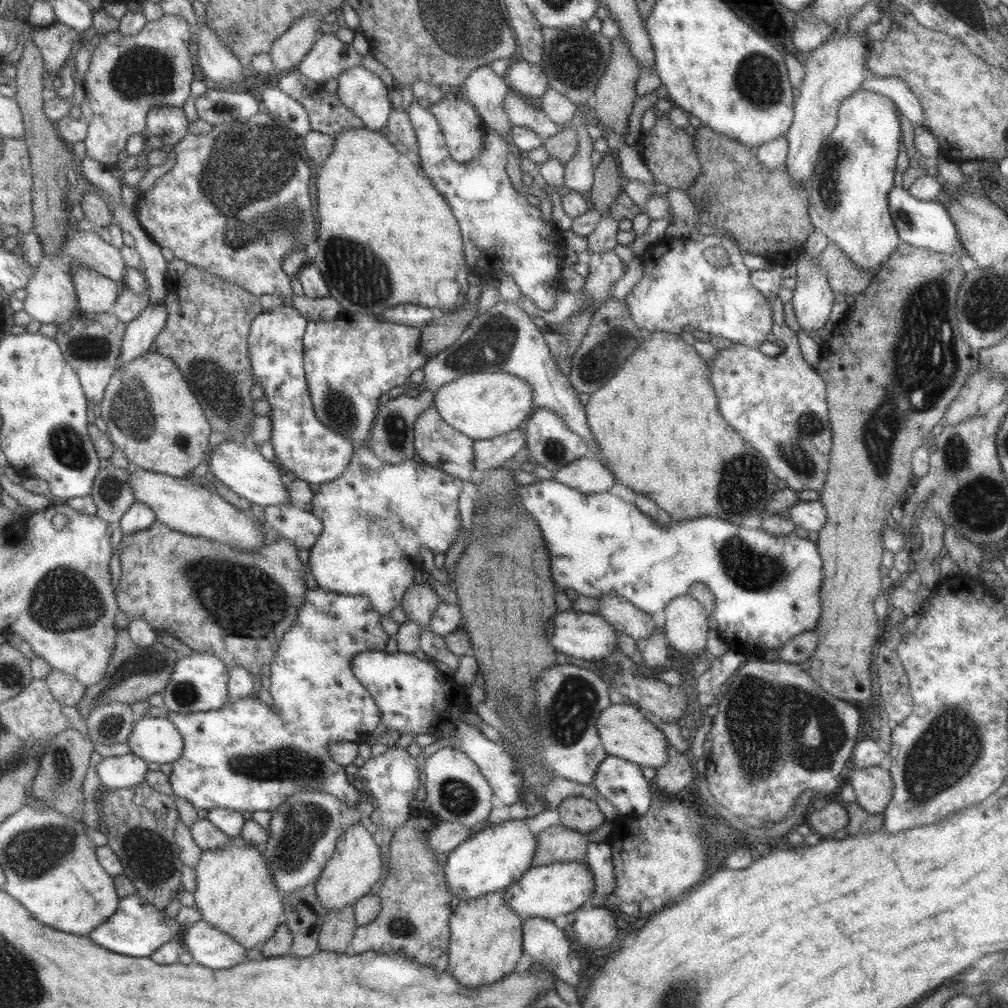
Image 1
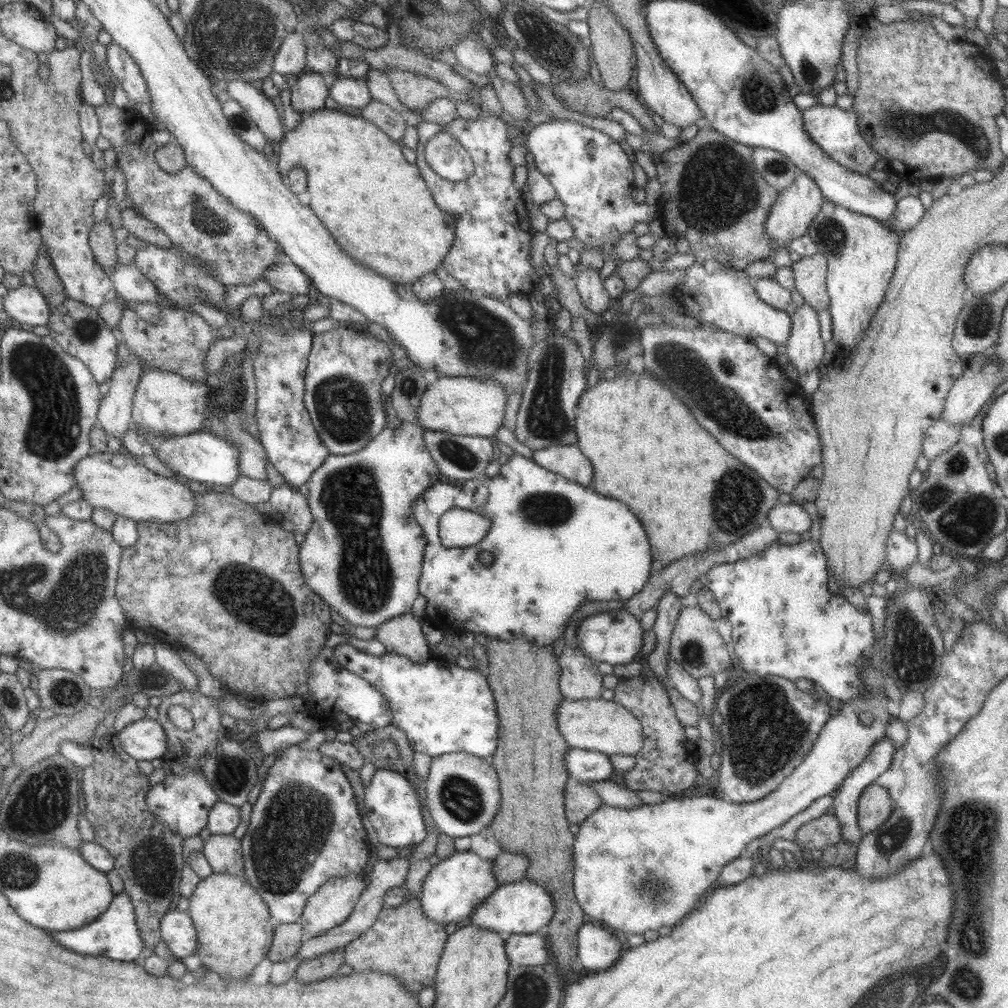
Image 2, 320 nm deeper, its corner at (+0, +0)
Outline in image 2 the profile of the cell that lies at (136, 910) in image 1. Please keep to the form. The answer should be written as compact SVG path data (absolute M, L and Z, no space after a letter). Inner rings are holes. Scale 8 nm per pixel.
M124 892L113 895L109 906L95 920L82 927L61 932L50 931L50 937L63 948L85 956L104 956L109 960L132 962L139 956L143 941L139 936L133 905Z

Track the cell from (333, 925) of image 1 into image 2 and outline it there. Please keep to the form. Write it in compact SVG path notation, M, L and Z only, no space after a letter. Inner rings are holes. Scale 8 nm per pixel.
M337 948L318 958L304 960L297 965L294 979L301 984L336 976L339 966L344 964L343 949Z

